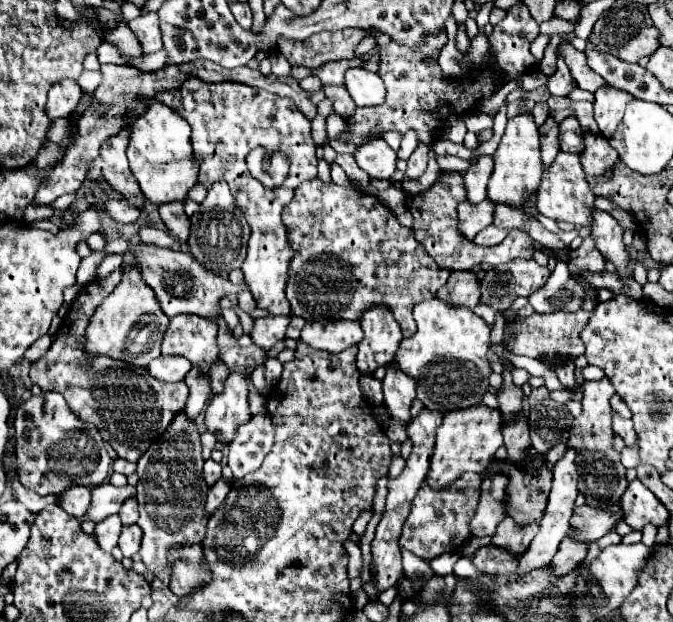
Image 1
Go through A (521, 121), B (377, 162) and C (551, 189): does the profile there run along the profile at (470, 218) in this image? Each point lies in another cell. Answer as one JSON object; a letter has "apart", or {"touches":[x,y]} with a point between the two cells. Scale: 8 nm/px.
{"A":{"touches":[491,200]},"B":"apart","C":"apart"}

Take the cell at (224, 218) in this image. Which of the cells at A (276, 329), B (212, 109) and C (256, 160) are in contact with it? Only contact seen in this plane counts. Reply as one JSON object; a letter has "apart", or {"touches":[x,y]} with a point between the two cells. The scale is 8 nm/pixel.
{"A":"apart","B":{"touches":[249,234]},"C":"apart"}

